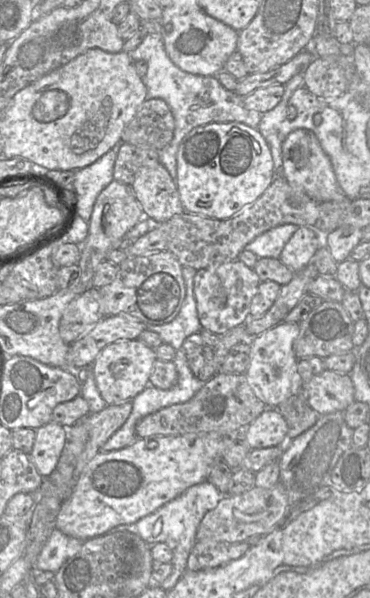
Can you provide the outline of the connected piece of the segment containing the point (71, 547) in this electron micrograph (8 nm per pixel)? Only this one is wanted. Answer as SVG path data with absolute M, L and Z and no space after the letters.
M54 529L32 569L34 580L43 571L56 573L68 559L80 551L83 542Z

